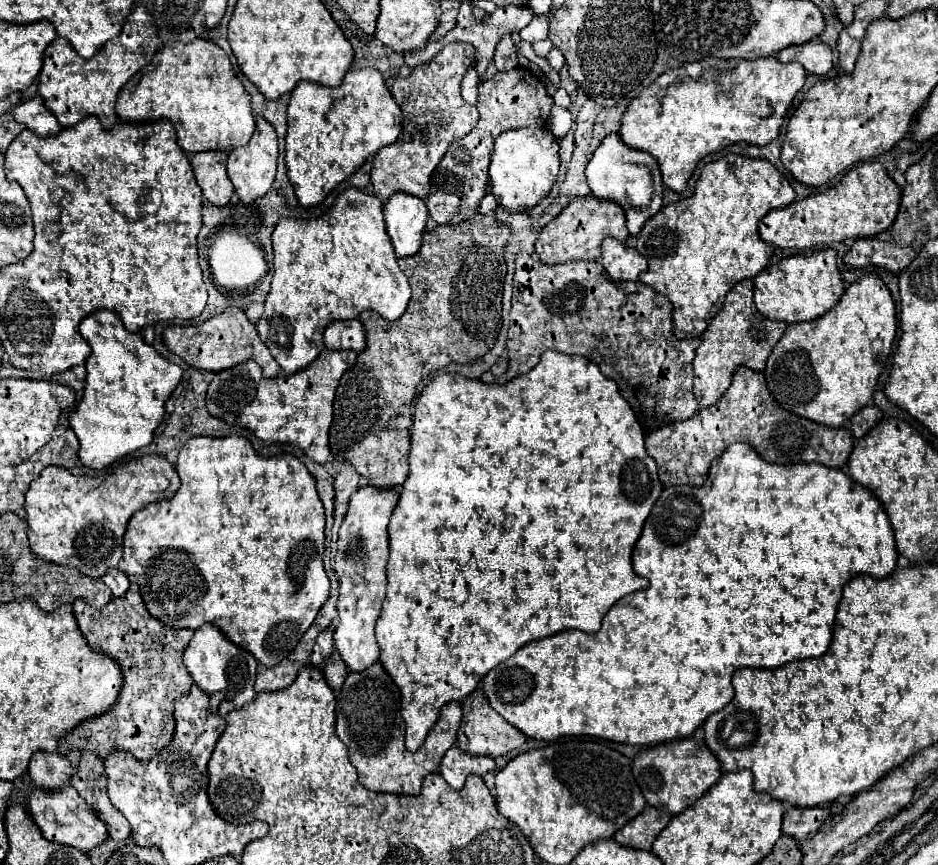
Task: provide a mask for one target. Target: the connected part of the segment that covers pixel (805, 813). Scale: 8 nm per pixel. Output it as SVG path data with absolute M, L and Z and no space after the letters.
M787 807L783 815L783 833L795 837L797 841L805 841L819 831L819 827L831 817L831 807Z

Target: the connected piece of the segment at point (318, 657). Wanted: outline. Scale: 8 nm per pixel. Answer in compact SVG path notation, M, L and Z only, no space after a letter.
M329 625L327 629L323 629L313 645L313 653L311 653L311 665L315 667L323 667L325 659L333 653L333 633L335 633L335 625Z

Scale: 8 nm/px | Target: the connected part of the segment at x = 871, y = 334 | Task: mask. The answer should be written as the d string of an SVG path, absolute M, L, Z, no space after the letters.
M865 273L861 279L853 281L845 289L841 301L823 317L805 323L791 323L787 327L781 341L771 351L771 357L767 359L767 367L763 371L767 387L785 409L801 417L807 417L827 427L847 425L849 417L871 401L879 375L893 353L895 335L897 335L897 309L891 291L877 273Z

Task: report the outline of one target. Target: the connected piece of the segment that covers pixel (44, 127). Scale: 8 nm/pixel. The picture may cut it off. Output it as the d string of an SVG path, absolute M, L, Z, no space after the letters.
M41 95L17 105L13 109L13 119L23 123L27 129L37 133L39 137L53 137L63 129L59 121L55 119L55 115L49 113L49 109L45 107L45 101Z

